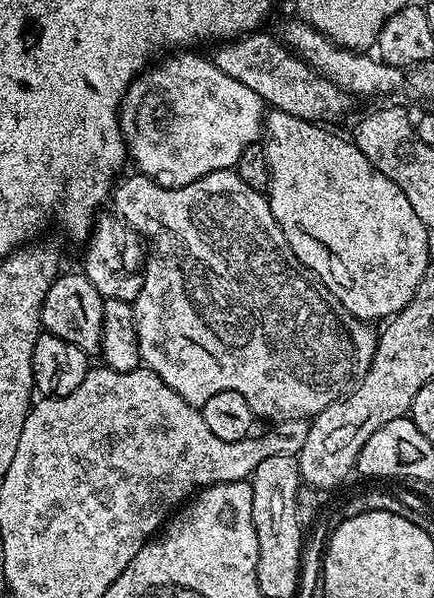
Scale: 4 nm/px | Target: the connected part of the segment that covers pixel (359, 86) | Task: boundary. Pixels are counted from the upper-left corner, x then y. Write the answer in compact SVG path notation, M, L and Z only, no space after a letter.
M292 17L283 27L282 42L291 48L294 54L304 59L310 67L319 71L329 81L347 92L359 95L391 95L399 91L407 83L408 72L401 67L394 67L384 63L382 59L371 53L350 51L337 45L329 37L325 37L313 25L303 22L298 17Z

